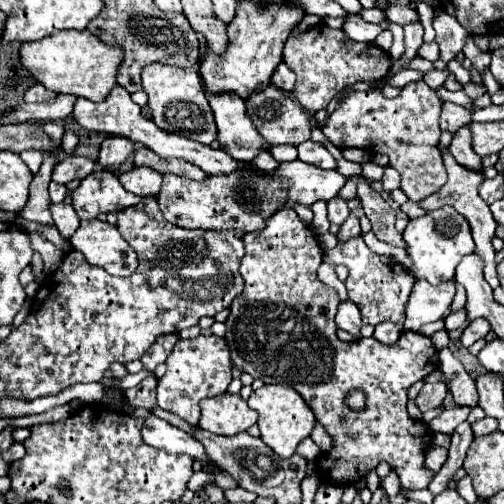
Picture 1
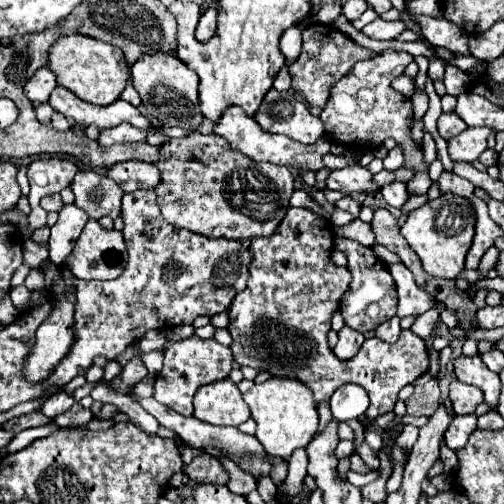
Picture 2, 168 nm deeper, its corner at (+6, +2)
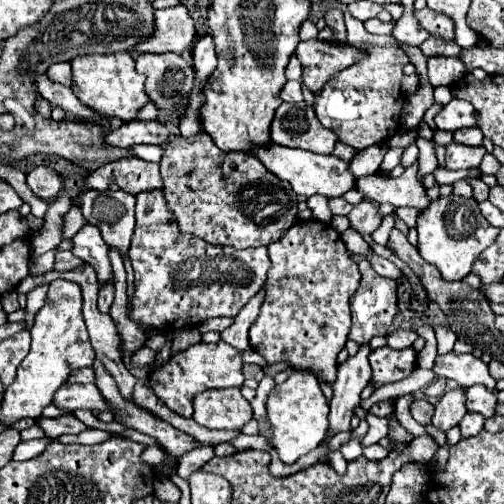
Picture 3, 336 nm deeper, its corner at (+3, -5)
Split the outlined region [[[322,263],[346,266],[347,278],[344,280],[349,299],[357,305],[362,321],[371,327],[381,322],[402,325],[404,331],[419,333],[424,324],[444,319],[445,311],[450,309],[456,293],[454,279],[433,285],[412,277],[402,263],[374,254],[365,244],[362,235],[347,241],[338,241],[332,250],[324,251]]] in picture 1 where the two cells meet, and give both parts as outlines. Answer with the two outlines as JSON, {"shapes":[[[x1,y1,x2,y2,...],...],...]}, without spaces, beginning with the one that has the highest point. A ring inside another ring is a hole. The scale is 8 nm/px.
{"shapes":[[[362,235,354,236,347,241,338,241,332,250,324,251,322,263,346,266,347,278,344,280,349,299,357,305,362,321,371,327,381,322,393,322,403,325,406,319,406,305,416,283,402,263,374,254,365,244]],[[416,279,406,305,406,319,402,325,404,331,419,333,419,328,424,324,444,319,445,311,450,309,455,293,454,279,437,285]]]}

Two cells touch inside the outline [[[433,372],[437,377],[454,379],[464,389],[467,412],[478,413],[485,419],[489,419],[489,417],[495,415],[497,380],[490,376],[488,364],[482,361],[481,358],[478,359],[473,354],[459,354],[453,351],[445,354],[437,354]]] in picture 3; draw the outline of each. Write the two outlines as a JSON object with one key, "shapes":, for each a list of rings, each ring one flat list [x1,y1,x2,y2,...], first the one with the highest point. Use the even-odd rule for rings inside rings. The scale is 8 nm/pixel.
{"shapes":[[[453,351,437,354,433,372,437,377,454,379,463,389,484,385,489,391,497,392,497,380,490,376,488,364,473,354]],[[472,385,464,389,465,407,467,412,478,413,485,419,495,415,497,397,495,392,489,391,484,385]]]}

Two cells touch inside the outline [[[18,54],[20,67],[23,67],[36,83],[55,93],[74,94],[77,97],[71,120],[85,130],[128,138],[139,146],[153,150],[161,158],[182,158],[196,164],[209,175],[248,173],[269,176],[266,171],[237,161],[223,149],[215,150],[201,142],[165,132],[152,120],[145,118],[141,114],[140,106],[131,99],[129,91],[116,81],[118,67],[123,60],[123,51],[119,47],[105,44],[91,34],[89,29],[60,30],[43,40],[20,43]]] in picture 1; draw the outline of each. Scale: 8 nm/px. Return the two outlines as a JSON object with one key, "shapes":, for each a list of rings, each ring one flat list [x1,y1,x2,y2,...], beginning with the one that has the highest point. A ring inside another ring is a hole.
{"shapes":[[[89,29,60,30,43,40,20,43,20,67,34,78,36,83,55,93,74,94,93,102,101,102,117,85,116,75,123,60,119,47,109,46,96,38]],[[119,83,112,87,111,92,109,92,104,101,93,102,86,98,77,97,71,120,81,125,83,129,91,132,106,133,109,136,117,135,128,138,136,142,139,146,153,150,153,152,161,158,182,158,184,161,196,164,209,175,227,176,233,173,248,173,262,177,269,176,269,173,266,171,261,171,246,162,237,161,232,156,229,156,223,149,215,150,209,145,201,144,201,142,189,140,189,138,161,130,152,120,145,118,145,116,141,114,140,106,131,99,129,91]]]}

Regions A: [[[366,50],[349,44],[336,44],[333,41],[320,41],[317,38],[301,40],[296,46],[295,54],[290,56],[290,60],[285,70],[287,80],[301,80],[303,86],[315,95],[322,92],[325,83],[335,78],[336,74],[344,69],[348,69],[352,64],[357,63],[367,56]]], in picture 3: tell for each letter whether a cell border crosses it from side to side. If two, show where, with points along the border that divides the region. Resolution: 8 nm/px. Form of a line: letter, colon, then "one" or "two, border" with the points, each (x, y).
A: two, border (295, 53), (301, 64), (301, 79)

